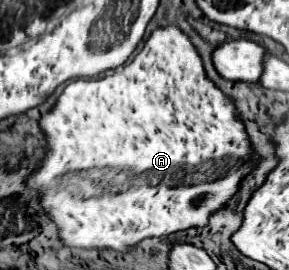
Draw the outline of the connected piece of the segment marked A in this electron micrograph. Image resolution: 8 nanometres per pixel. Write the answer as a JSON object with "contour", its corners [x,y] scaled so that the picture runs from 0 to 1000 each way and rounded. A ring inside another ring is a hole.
{"contour":[[[606,89],[533,111],[457,237],[381,267],[381,281],[353,296],[242,304],[180,415],[145,422],[138,467],[173,556],[145,615],[97,659],[97,689],[145,711],[152,785],[166,785],[208,844],[208,881],[228,911],[436,933],[498,881],[713,837],[727,793],[775,763],[824,704],[830,667],[900,607],[837,444],[810,422],[803,370],[713,289],[685,193]],[[353,622],[388,644],[374,644],[374,659],[291,659],[298,637]],[[298,822],[339,837],[291,844],[284,830]]]}

